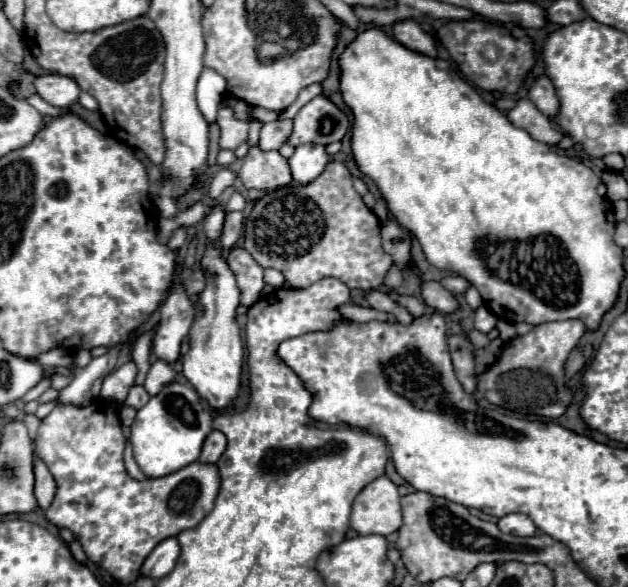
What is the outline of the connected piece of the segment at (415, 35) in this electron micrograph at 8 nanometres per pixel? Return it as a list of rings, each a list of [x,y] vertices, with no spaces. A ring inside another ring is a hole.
[[[413,19],[395,23],[393,37],[395,37],[395,41],[399,41],[401,45],[405,45],[411,51],[423,53],[427,57],[437,57],[437,49],[435,49],[433,39]]]

